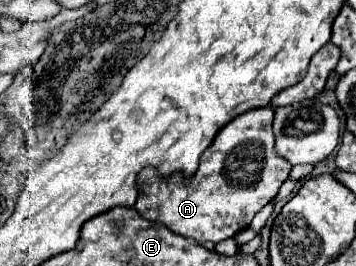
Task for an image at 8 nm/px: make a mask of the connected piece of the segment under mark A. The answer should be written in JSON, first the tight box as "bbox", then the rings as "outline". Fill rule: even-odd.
{"bbox":[135,107,291,245],"outline":[[[271,107],[247,111],[235,117],[205,151],[199,169],[191,179],[175,175],[163,181],[153,169],[145,169],[139,175],[141,193],[135,203],[139,215],[147,217],[147,221],[163,223],[173,233],[191,237],[199,245],[207,241],[219,243],[247,229],[253,215],[277,195],[291,171],[291,163],[275,153],[271,121]]]}

